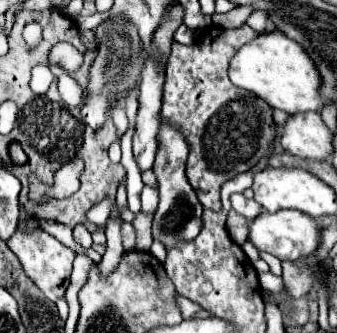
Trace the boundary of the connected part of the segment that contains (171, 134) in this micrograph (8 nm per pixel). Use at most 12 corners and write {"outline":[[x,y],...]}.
{"outline":[[160,123],[152,235],[172,249],[202,229],[184,169],[188,147]]}

